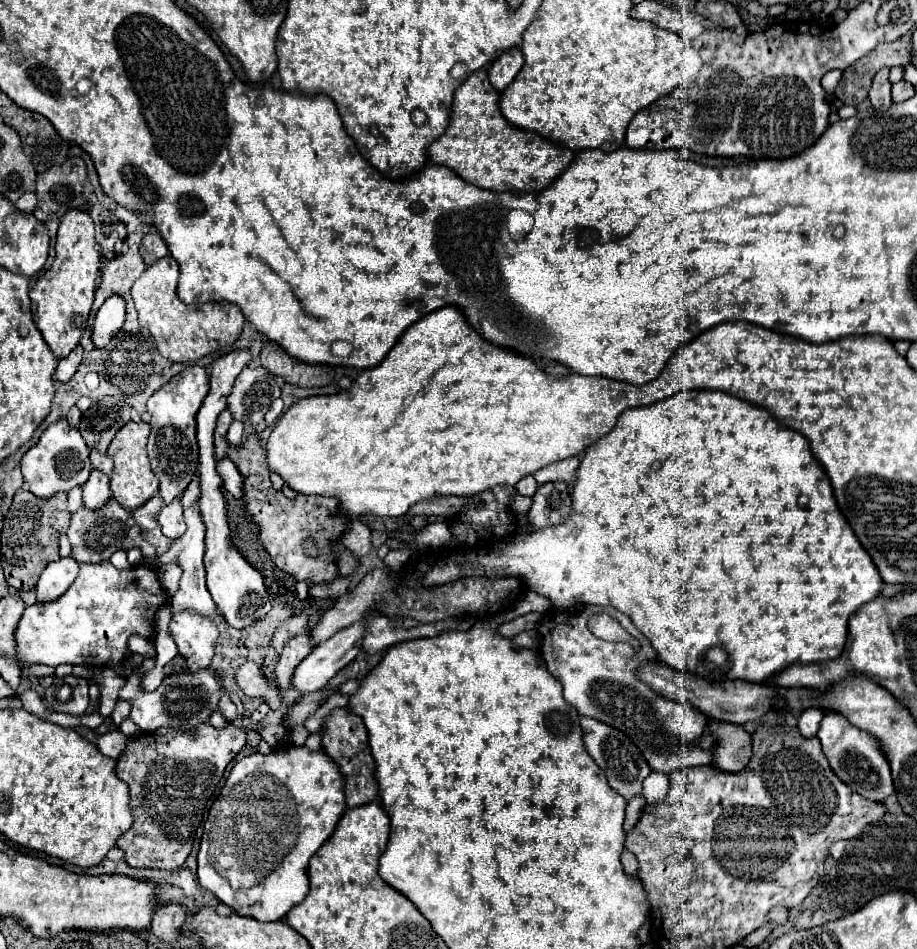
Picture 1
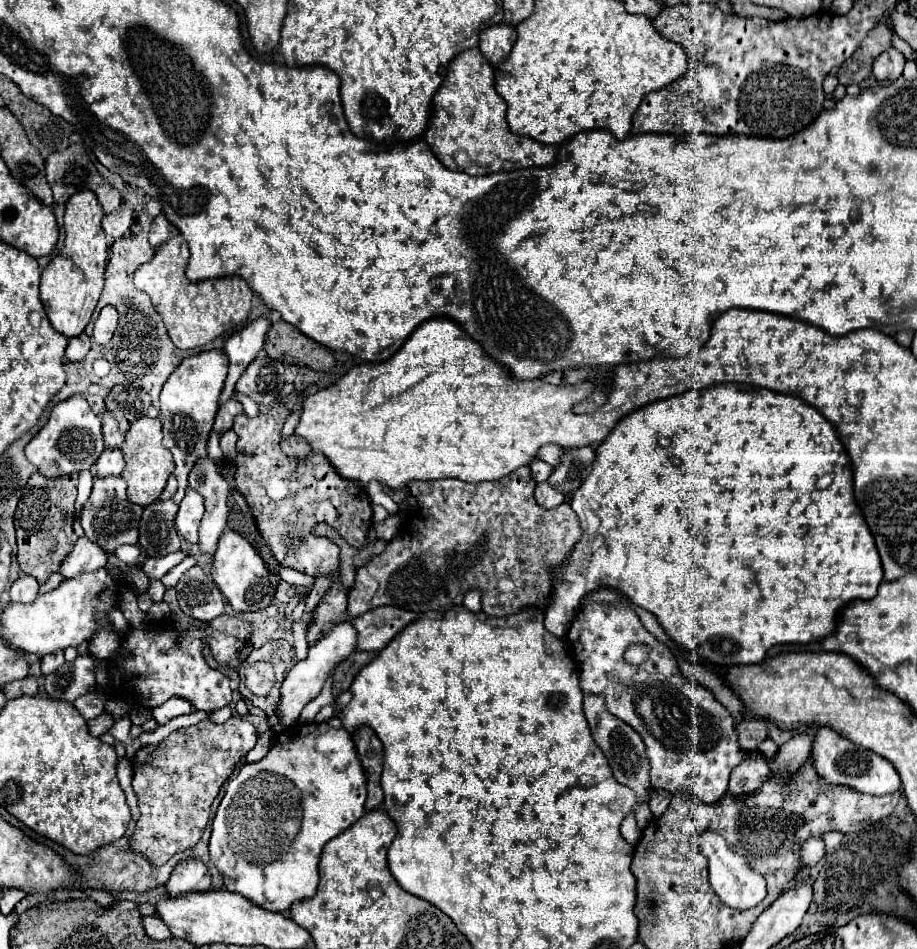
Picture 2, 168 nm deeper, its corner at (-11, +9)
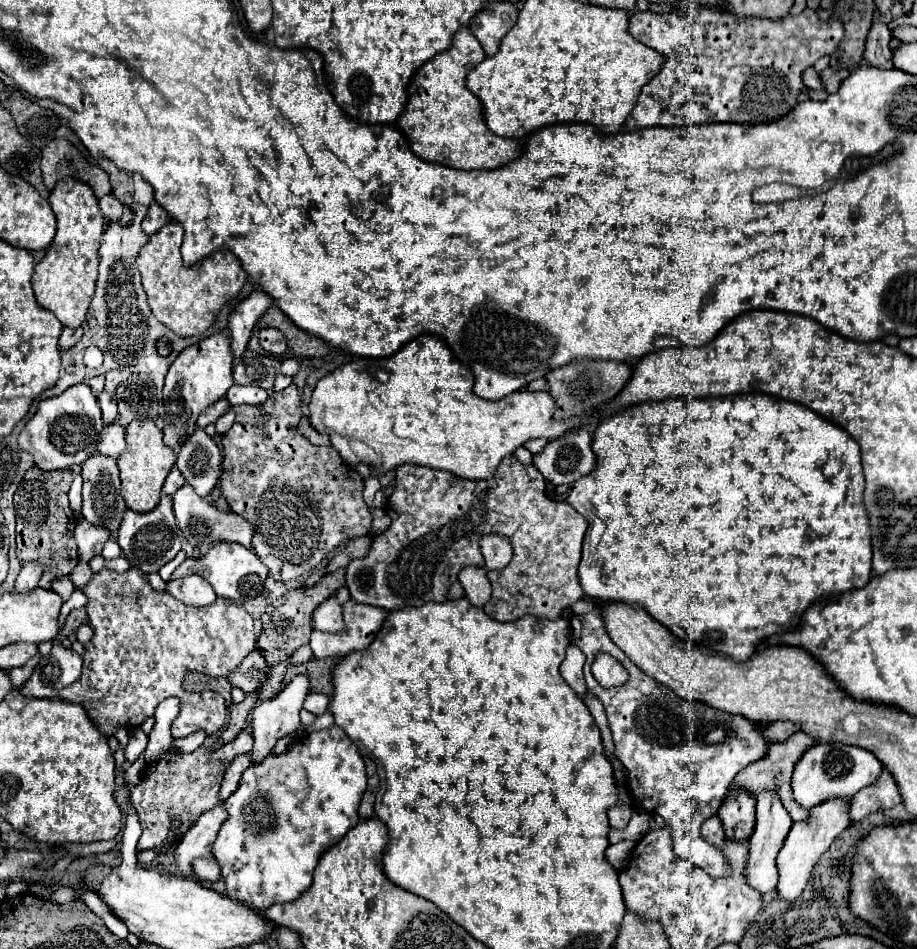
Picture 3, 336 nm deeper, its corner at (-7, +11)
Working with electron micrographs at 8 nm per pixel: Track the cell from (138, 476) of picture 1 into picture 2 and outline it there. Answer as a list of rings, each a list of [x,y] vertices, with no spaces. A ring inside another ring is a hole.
[[[141,416],[139,420],[135,420],[131,424],[129,432],[125,434],[125,440],[123,440],[123,446],[121,448],[123,448],[123,454],[125,454],[127,466],[121,472],[121,476],[127,482],[127,496],[129,496],[129,500],[133,504],[139,504],[139,506],[153,504],[161,496],[167,478],[173,474],[173,468],[175,468],[173,456],[161,444],[161,440],[163,440],[161,420],[147,418],[147,416]]]

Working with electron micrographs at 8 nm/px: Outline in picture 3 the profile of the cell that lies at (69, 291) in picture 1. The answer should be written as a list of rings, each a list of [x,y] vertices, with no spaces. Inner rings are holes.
[[[61,180],[49,196],[51,208],[57,216],[57,234],[47,250],[45,258],[35,266],[33,290],[41,308],[55,314],[55,318],[67,328],[79,328],[89,310],[99,264],[99,244],[105,232],[105,218],[99,212],[93,190],[79,180]]]

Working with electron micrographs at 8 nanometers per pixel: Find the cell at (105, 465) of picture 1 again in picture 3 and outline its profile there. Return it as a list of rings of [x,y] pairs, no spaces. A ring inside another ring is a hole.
[[[101,392],[97,400],[99,400],[99,408],[103,412],[103,422],[113,424],[117,420],[117,398],[113,394]]]

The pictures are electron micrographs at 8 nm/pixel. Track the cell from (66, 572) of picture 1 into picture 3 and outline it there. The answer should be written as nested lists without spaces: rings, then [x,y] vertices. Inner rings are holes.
[[[81,520],[75,528],[75,542],[79,548],[79,560],[81,562],[91,562],[93,556],[101,554],[105,542],[111,538],[111,534],[105,528],[95,528]]]

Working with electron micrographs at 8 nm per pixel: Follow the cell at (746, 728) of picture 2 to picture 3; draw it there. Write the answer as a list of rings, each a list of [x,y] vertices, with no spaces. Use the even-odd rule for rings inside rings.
[[[771,722],[771,724],[761,726],[761,734],[769,742],[783,742],[795,732],[799,732],[799,728],[793,722]]]

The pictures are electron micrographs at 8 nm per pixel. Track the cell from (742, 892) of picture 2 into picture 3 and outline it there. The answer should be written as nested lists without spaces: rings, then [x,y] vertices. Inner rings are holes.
[[[601,608],[581,616],[573,614],[569,622],[573,644],[587,656],[583,668],[587,690],[603,702],[613,732],[615,756],[629,770],[627,786],[633,794],[635,806],[645,812],[655,812],[665,820],[673,836],[673,850],[679,858],[697,864],[715,878],[731,876],[733,868],[723,856],[723,850],[707,844],[699,834],[699,828],[707,818],[717,814],[719,802],[727,794],[737,772],[765,756],[767,740],[761,736],[757,724],[751,726],[743,716],[715,710],[703,702],[683,700],[669,688],[663,688],[657,680],[651,680],[617,648],[615,642],[611,642]],[[601,652],[617,658],[627,668],[629,680],[625,686],[603,690],[593,678],[591,664]]]

